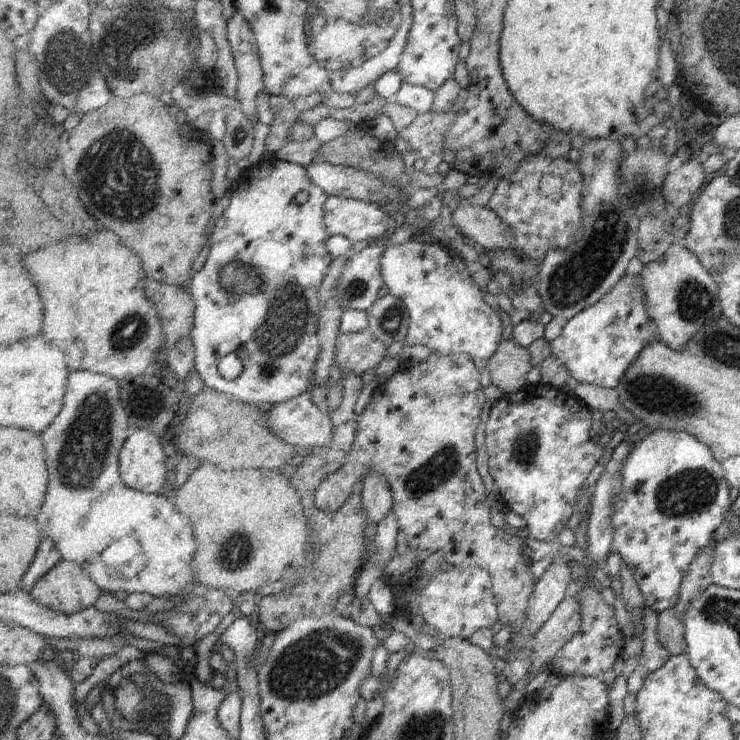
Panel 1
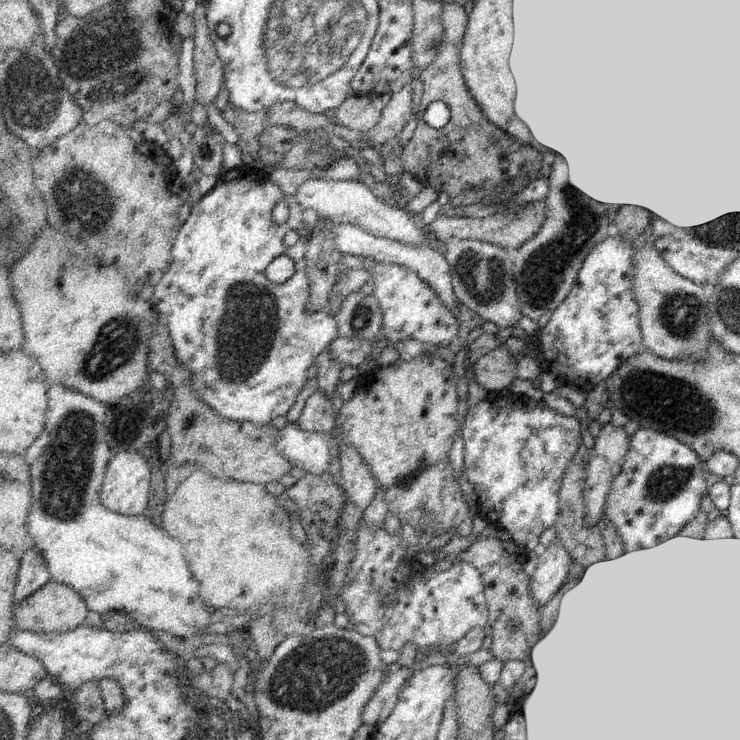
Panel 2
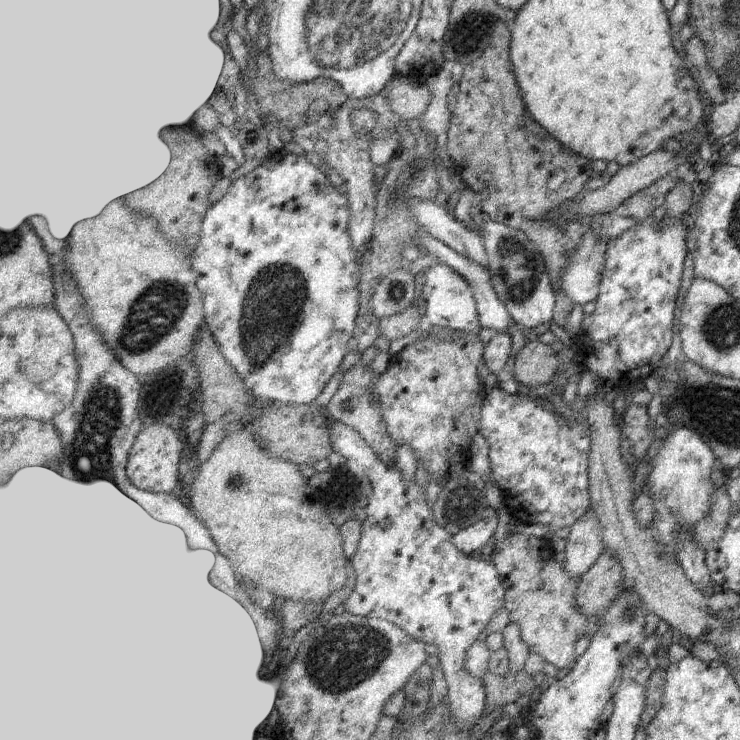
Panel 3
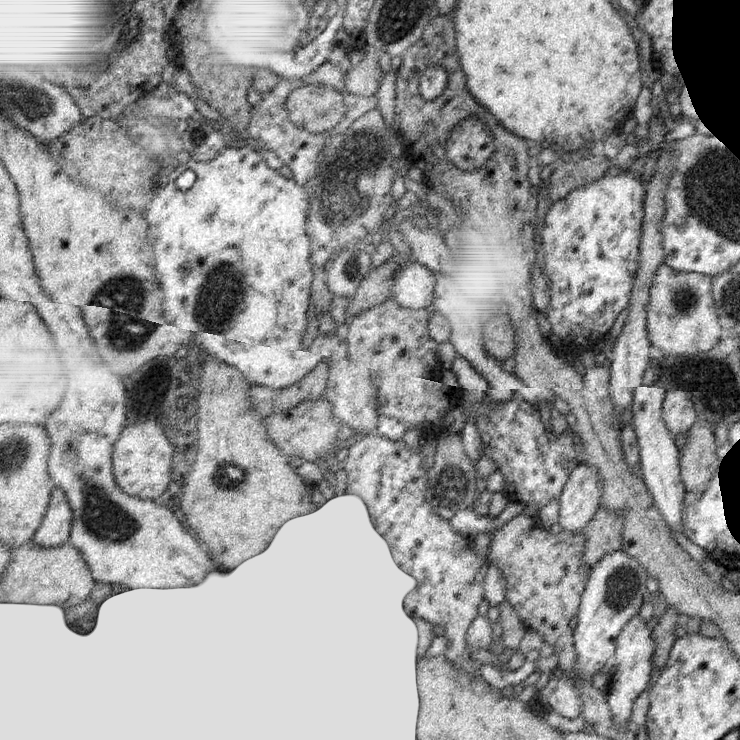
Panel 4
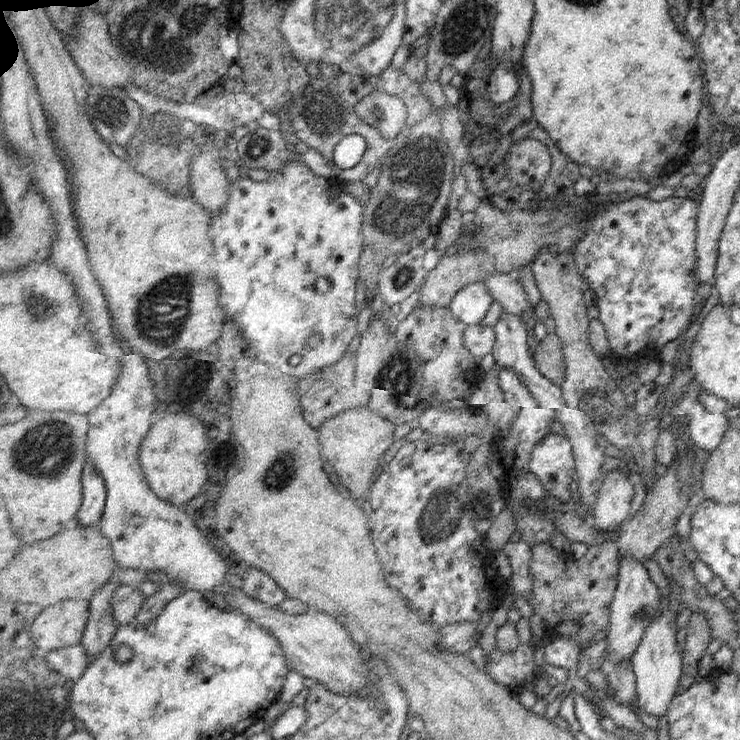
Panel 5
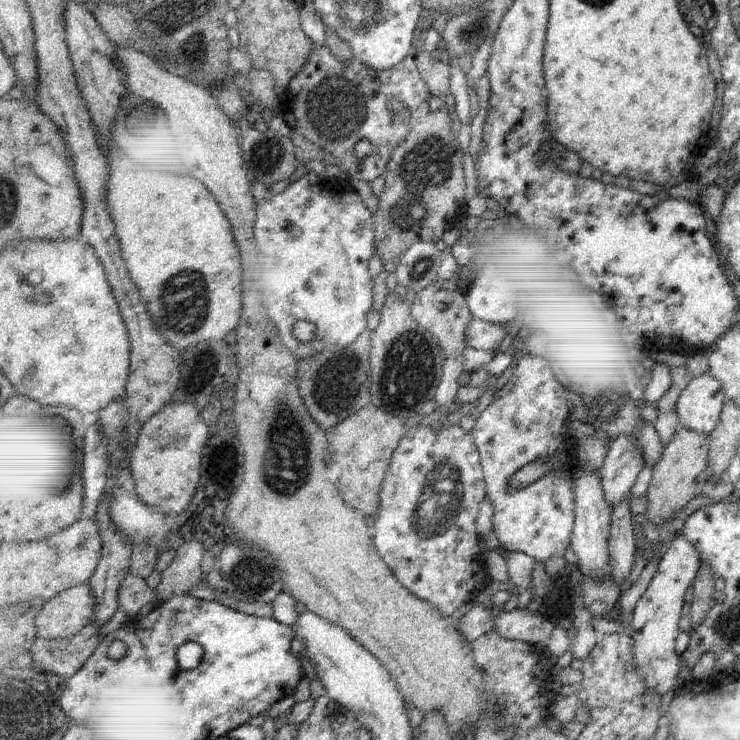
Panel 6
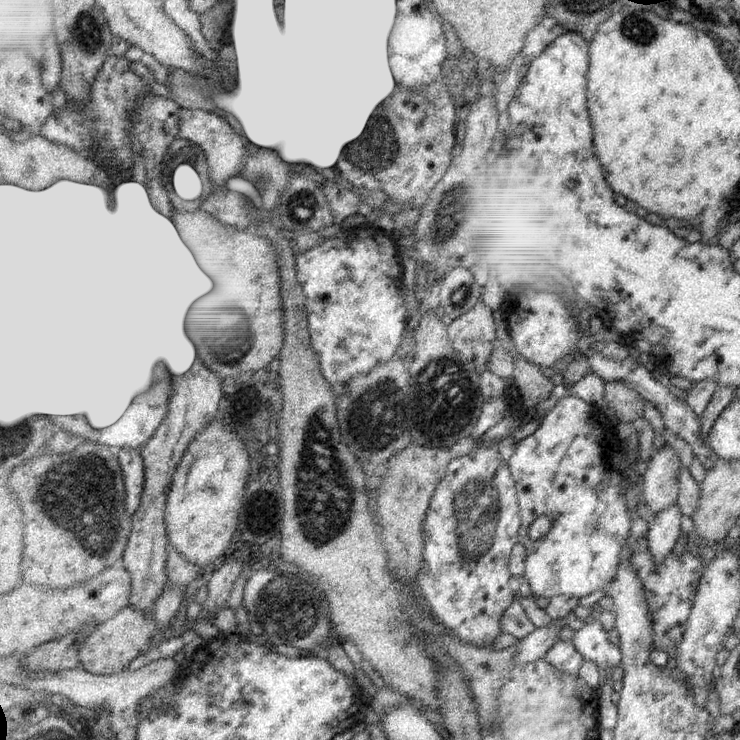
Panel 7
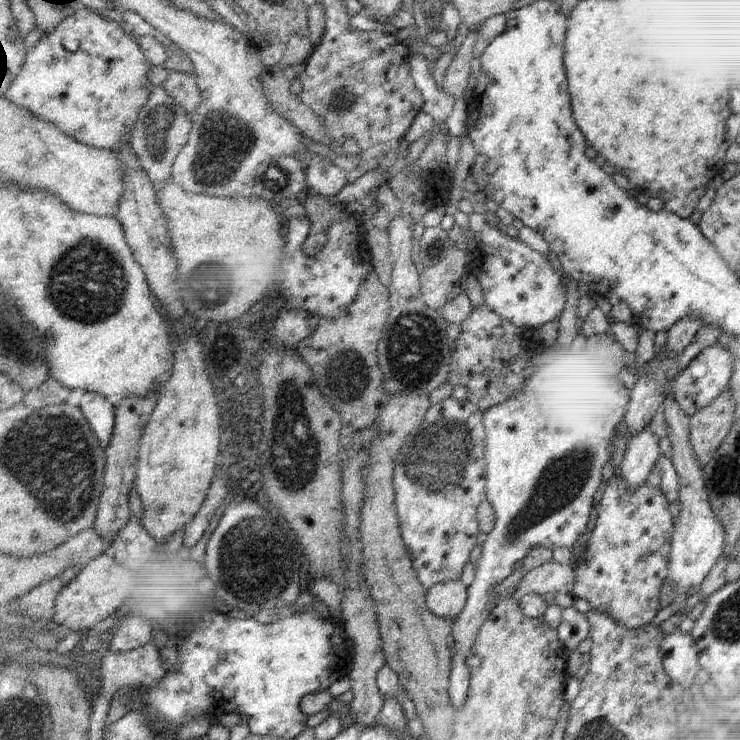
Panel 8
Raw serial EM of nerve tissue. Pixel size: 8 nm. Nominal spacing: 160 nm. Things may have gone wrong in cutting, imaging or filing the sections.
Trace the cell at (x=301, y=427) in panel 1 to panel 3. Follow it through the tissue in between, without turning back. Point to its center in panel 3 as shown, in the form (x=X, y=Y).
(x=409, y=572)

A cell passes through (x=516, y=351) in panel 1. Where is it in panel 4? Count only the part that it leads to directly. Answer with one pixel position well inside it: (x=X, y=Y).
(x=499, y=334)

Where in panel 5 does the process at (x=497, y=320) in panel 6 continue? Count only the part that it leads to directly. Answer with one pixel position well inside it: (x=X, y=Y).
(x=471, y=307)

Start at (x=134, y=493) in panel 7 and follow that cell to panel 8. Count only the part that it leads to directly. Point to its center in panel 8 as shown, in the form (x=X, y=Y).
(x=102, y=415)

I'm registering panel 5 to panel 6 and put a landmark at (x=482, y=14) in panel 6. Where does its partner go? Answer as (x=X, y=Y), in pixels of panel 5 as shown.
(x=474, y=13)

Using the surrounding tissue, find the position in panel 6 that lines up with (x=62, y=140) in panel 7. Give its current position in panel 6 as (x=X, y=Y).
(x=31, y=98)

